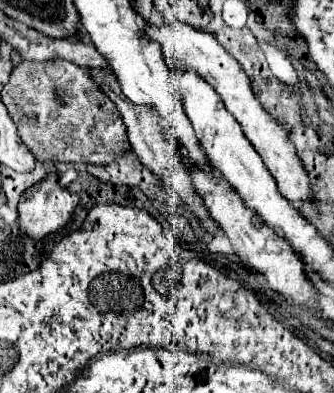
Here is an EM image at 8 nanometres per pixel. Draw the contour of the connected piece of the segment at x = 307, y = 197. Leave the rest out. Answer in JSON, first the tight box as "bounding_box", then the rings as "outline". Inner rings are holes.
{"bounding_box":[147,23,315,203],"outline":[[[173,23],[169,27],[149,25],[147,29],[151,31],[151,39],[155,39],[161,45],[165,59],[175,61],[175,63],[183,63],[187,69],[197,71],[209,85],[215,87],[215,91],[221,95],[227,111],[233,113],[233,117],[239,121],[239,125],[245,131],[245,137],[251,141],[255,151],[261,155],[265,167],[269,169],[269,173],[275,177],[279,193],[289,203],[313,201],[315,197],[311,191],[309,173],[305,171],[305,167],[295,151],[295,145],[289,141],[287,131],[273,117],[269,117],[269,113],[263,109],[263,105],[253,95],[251,85],[249,85],[249,77],[245,75],[241,65],[217,43],[217,39],[211,33],[193,29],[185,23]]]}

